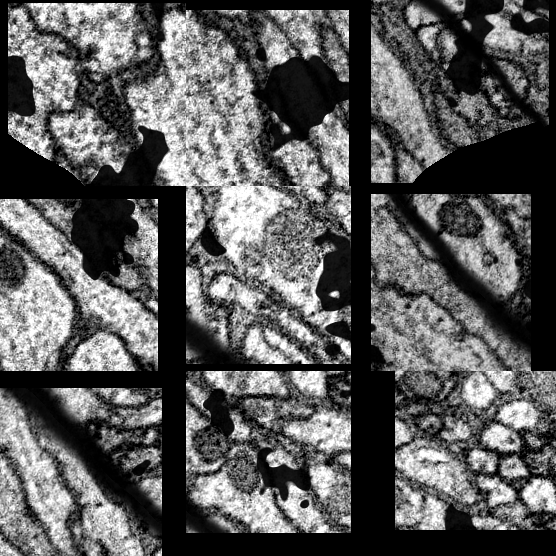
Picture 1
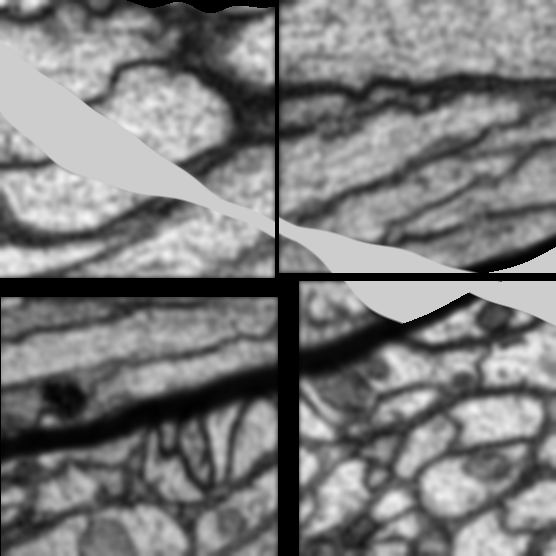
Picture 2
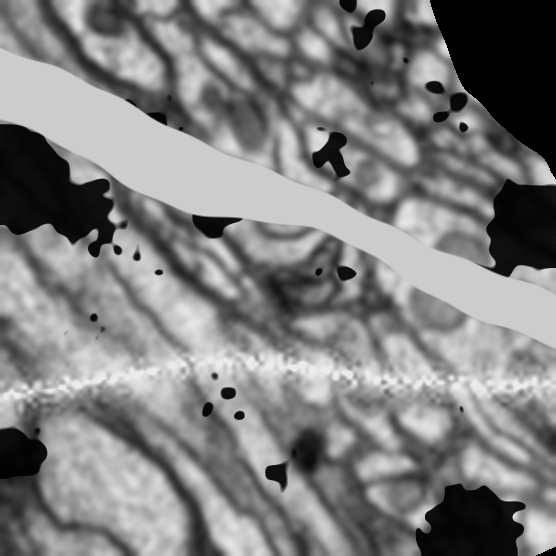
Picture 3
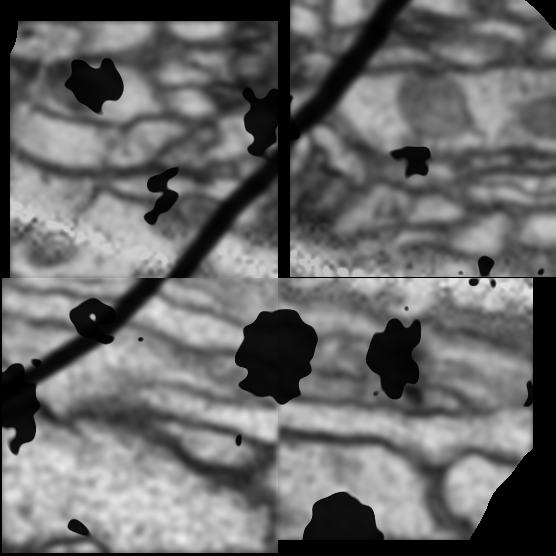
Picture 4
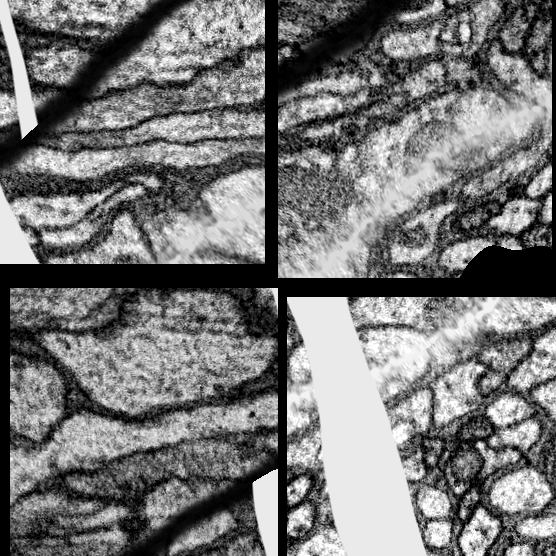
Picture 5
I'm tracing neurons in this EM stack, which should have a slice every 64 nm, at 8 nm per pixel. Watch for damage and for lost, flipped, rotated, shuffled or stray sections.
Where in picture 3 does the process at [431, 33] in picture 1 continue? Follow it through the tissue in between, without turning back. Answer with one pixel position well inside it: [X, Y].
[377, 493]

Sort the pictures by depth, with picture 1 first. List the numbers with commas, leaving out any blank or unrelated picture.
1, 4, 5, 3, 2

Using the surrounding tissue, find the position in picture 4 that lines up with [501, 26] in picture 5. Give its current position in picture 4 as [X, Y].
[350, 204]

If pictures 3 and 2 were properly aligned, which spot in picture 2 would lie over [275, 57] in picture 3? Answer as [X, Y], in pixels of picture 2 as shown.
[399, 457]

